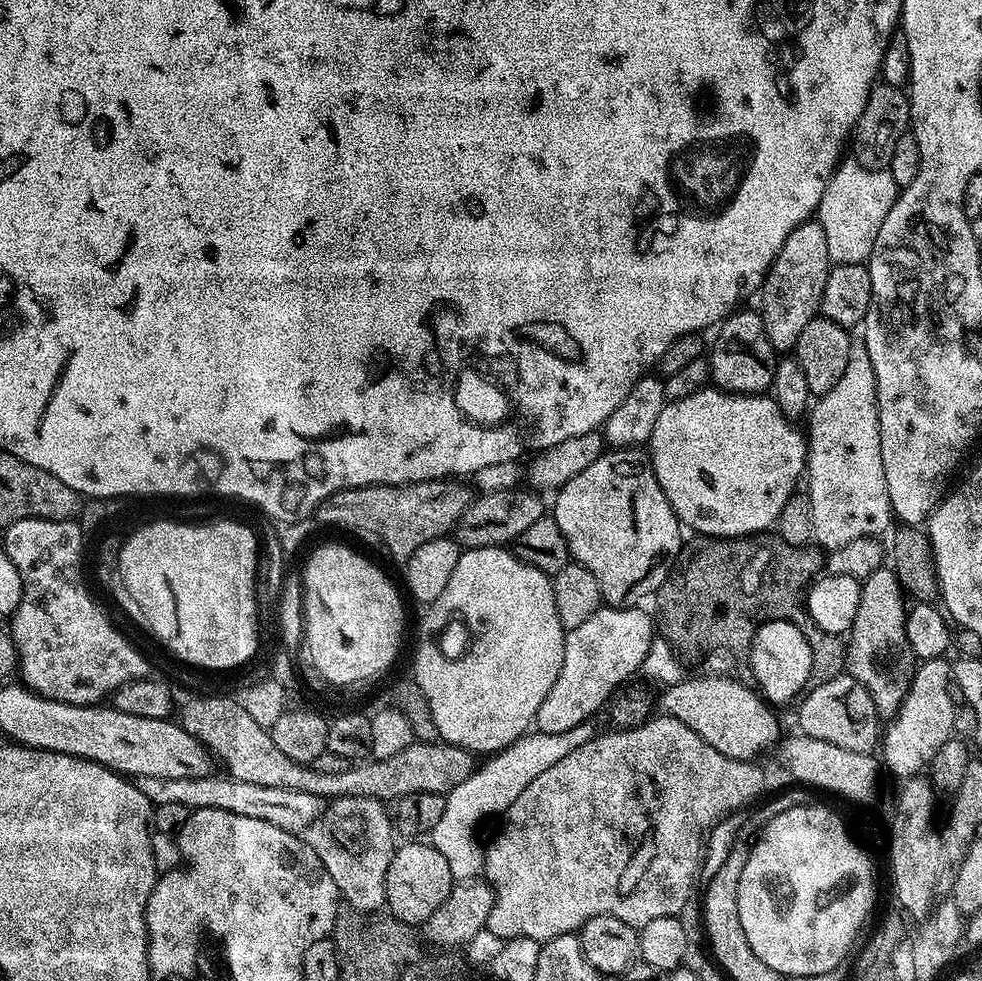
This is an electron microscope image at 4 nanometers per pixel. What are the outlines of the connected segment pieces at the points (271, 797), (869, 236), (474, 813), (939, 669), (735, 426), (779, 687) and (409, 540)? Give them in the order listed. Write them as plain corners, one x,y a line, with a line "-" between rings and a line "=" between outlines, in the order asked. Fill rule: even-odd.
213,774
202,778
150,778
135,777
134,783
152,805
162,802
182,802
189,810
213,808
230,810
230,814
246,814
246,818
262,818
270,826
278,826
287,832
307,833
309,826
320,816
321,797
306,790
294,790
282,786
254,786
254,782
235,780
227,774
=
848,156
837,164
836,172
823,191
816,218
826,231
827,256
833,265
865,263
872,253
874,240
886,214
893,208
899,188
887,169
868,170
855,157
=
589,722
573,726
571,730
562,730
562,734
546,734
545,732
533,731
516,740
508,748
501,752
489,755
488,760
481,763
466,778
466,782
458,782
454,790
446,794
444,802
444,813
430,833
430,842
438,850
442,858
450,866
450,874
453,881
467,882
484,876
484,854
486,851
485,841
480,841
480,831
484,828
488,816
499,817
538,778
538,774
550,770
566,754
578,750
578,746
586,746
598,735
595,723
=
947,659
922,660
915,665
908,692
895,716
891,717
889,724
892,725
889,728
887,725
882,732
882,764
887,771
889,768
899,778
923,773
931,765
934,754
938,754
953,735
952,723
956,716
952,713
954,692
950,687
951,678
952,670
=
709,386
690,394
690,398
669,400
664,405
662,414
658,414
658,422
654,422
654,434
650,441
650,463
658,478
658,486
662,486
662,494
670,502
674,514
680,519
685,529
693,528
693,533
701,536
755,536
764,534
775,525
782,514
782,506
797,491
796,483
801,483
808,463
808,442
803,431
795,428
793,421
778,406
778,402
768,394
745,394
743,392
725,392
722,388
=
768,620
756,629
749,660
761,695
773,705
795,701
804,691
812,668
812,650
802,629
788,620
=
456,478
446,480
423,480
417,484
371,484
365,488
347,488
336,492
333,496
327,496
321,500
314,509
315,519
321,525
333,524
340,528
343,524
352,524
356,532
364,536
373,536
397,562
403,562
418,550
425,542
434,542
438,538
448,536
455,529
463,516
463,512
471,506
474,492
467,483

